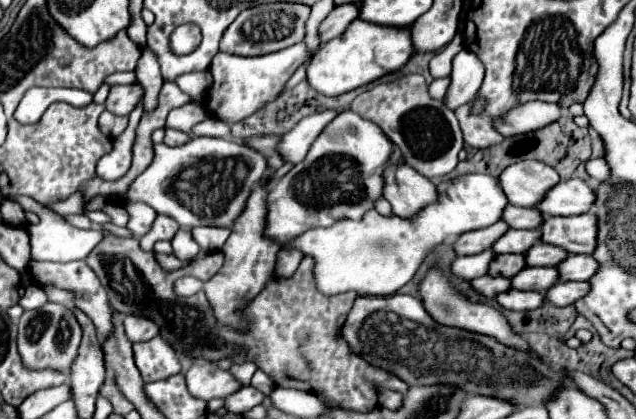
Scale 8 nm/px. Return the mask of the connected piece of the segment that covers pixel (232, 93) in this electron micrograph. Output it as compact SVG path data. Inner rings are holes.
M297 43L293 47L287 47L283 51L277 53L269 53L269 55L261 55L261 57L237 57L237 55L227 55L227 53L217 53L211 61L209 71L213 73L213 85L205 95L205 105L211 111L213 117L225 121L225 123L237 123L239 119L245 119L247 115L253 115L255 111L259 111L259 107L263 107L265 103L271 103L271 99L275 99L279 95L279 91L283 89L283 85L287 83L287 79L305 63L311 61L311 57L319 51L313 49L309 51L305 43Z

